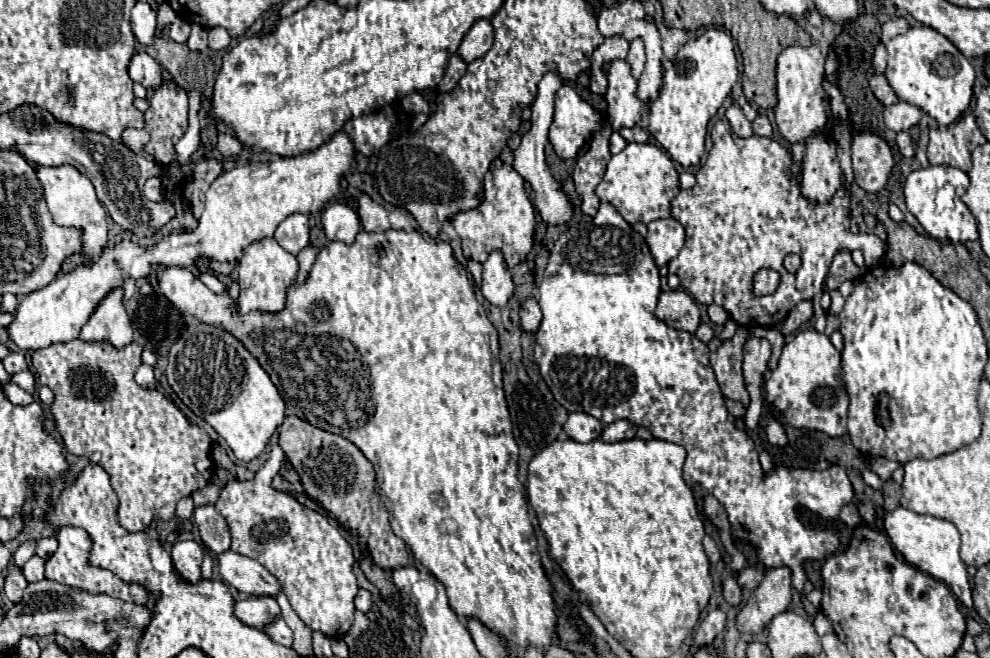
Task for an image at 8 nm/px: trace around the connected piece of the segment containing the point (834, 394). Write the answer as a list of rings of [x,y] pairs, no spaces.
[[[814,328],[800,330],[784,346],[778,368],[764,384],[766,402],[780,412],[780,422],[794,428],[818,430],[830,438],[846,434],[848,420],[848,394],[840,376],[840,352],[832,346],[826,334]]]

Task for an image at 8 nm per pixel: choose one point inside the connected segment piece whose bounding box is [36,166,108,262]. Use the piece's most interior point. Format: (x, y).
(71, 199)

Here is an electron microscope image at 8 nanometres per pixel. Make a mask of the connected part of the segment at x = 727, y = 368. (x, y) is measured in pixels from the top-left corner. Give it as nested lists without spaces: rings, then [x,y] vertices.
[[[738,328],[736,336],[726,340],[712,356],[710,364],[716,372],[716,380],[726,398],[742,402],[742,406],[750,404],[750,396],[746,392],[746,384],[742,378],[742,346],[746,342],[746,328]]]

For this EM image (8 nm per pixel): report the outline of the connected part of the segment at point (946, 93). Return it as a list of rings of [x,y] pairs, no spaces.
[[[910,28],[908,32],[890,38],[886,52],[888,66],[884,74],[900,100],[922,108],[926,114],[938,120],[938,124],[952,124],[970,106],[974,68],[968,58],[934,28]]]

